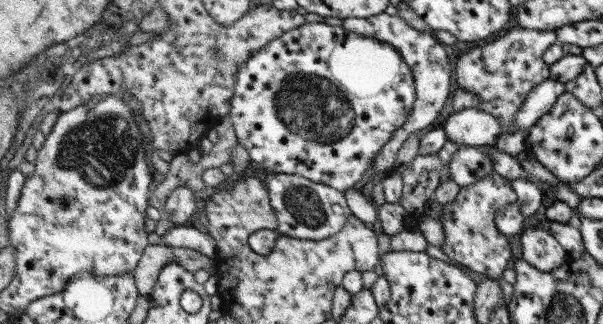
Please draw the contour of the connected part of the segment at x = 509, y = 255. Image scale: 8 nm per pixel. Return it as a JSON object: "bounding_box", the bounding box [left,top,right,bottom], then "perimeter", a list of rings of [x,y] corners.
{"bounding_box":[439,171,517,279],"perimeter":[[[495,171],[473,185],[461,186],[459,195],[443,204],[439,217],[445,230],[445,241],[440,247],[442,252],[475,273],[485,274],[489,279],[497,278],[516,255],[514,240],[499,234],[493,221],[499,207],[507,204],[517,204],[515,192],[509,181],[497,178]]]}

